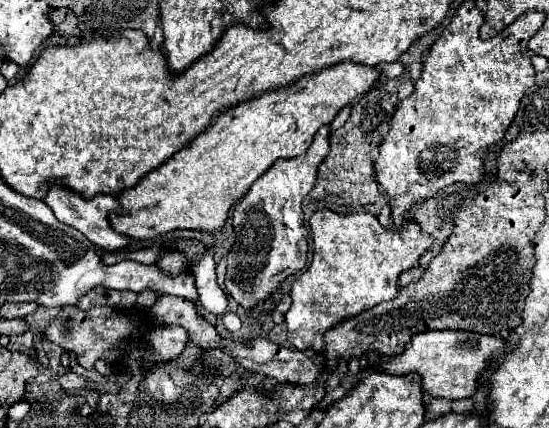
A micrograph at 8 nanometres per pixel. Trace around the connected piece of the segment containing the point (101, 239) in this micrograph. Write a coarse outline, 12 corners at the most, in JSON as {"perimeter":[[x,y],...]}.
{"perimeter":[[48,189],[44,203],[60,223],[111,252],[128,243],[112,231],[114,195]]}

